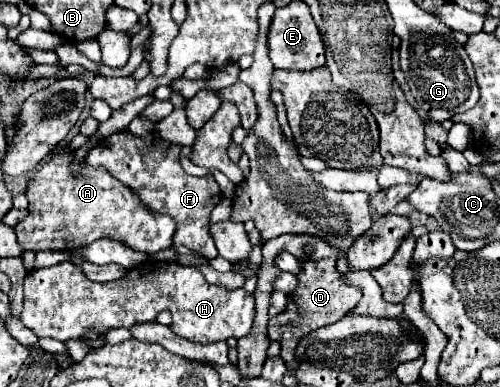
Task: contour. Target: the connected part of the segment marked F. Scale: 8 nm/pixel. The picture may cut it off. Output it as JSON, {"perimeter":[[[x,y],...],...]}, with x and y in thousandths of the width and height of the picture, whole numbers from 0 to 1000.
{"perimeter":[[[250,336],[202,362],[174,398],[174,419],[186,429],[210,429],[222,455],[258,481],[298,543],[342,558],[354,574],[346,610],[350,636],[374,636],[378,646],[402,651],[414,672],[422,672],[434,661],[434,641],[418,599],[418,553],[438,527],[442,491],[426,455],[378,455],[358,424],[358,388],[358,372],[330,367],[310,341],[294,346],[290,357],[274,357]]]}

